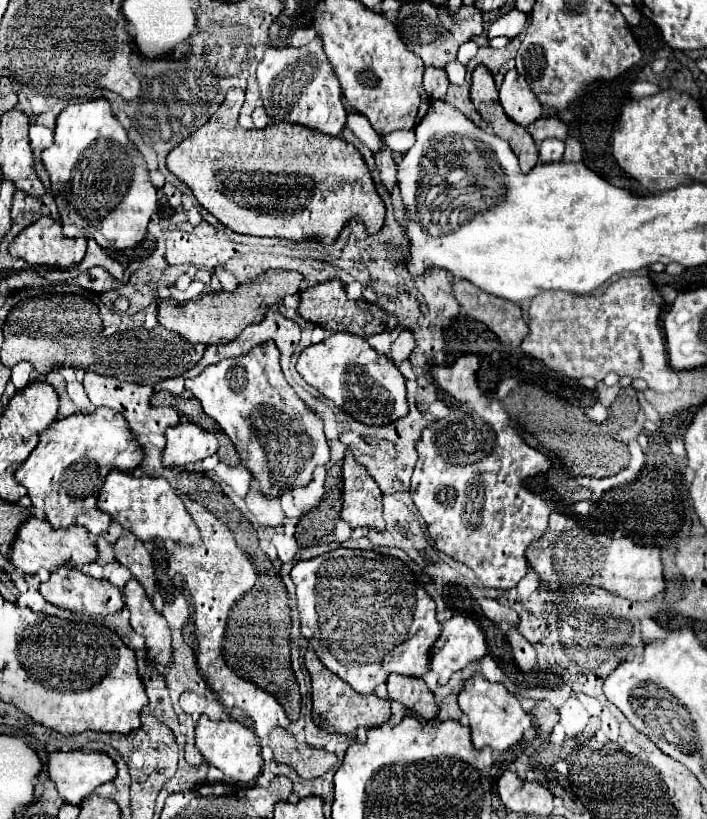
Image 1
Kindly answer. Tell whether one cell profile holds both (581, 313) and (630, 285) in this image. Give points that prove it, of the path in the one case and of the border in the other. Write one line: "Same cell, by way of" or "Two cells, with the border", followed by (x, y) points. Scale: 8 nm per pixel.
Same cell, by way of (605, 299)

